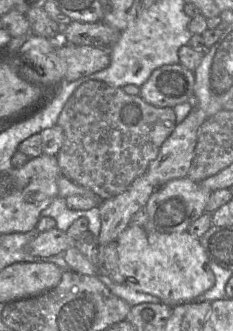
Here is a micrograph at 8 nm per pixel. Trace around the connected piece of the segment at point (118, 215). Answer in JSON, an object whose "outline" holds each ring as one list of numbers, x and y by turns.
{"outline":[[145,173,136,178,123,193,102,200,98,204,101,219,99,245,116,242,118,236,129,226,132,216,146,206,154,190]]}

